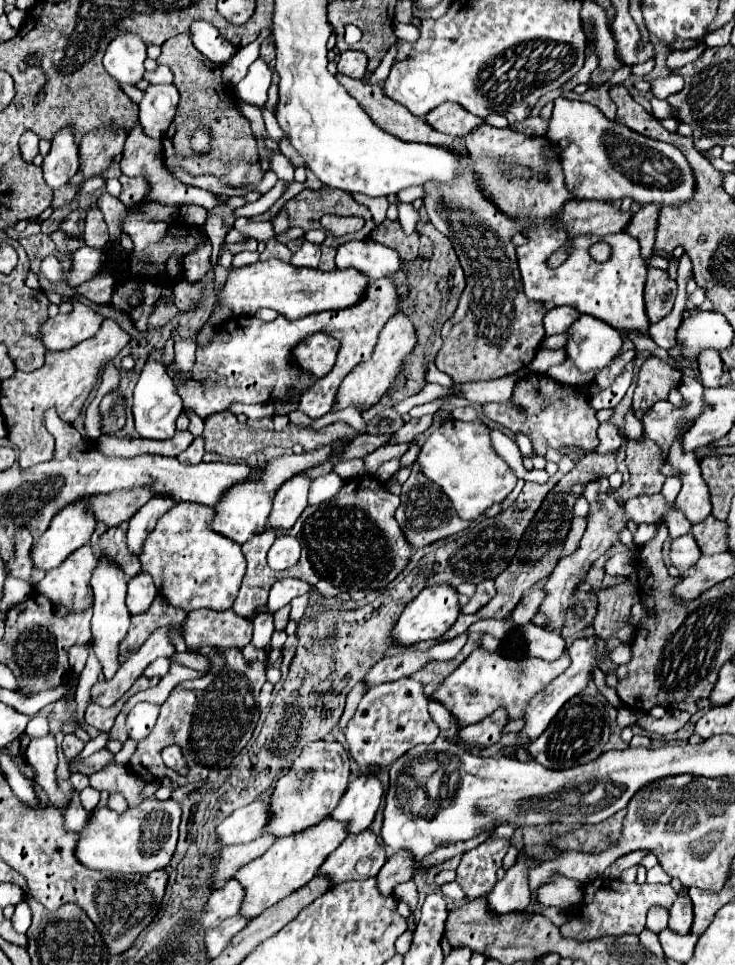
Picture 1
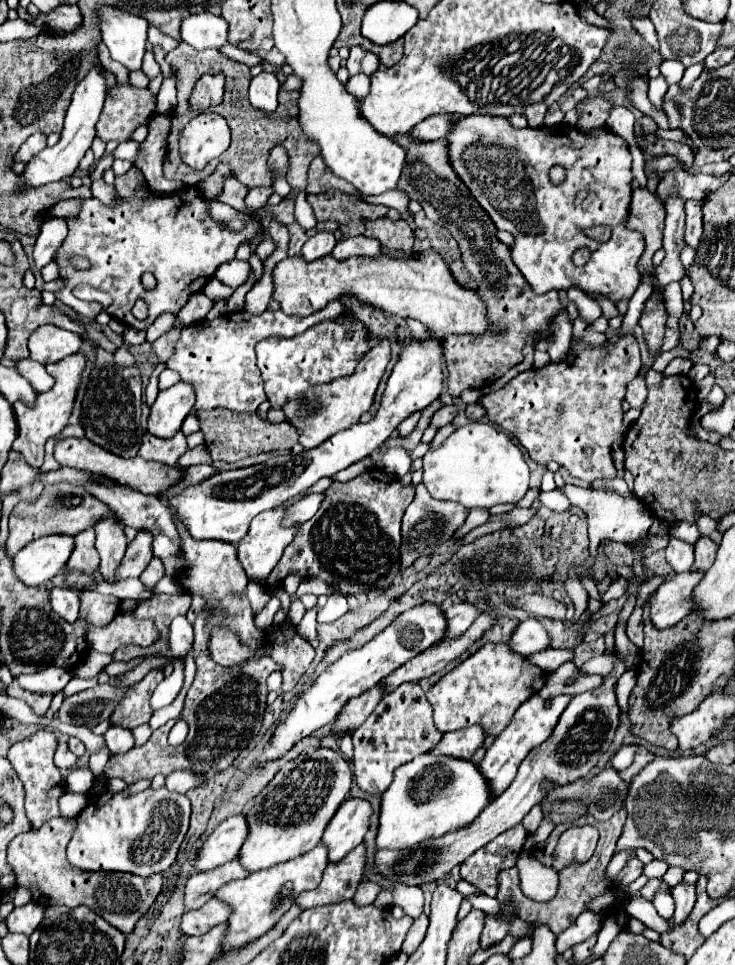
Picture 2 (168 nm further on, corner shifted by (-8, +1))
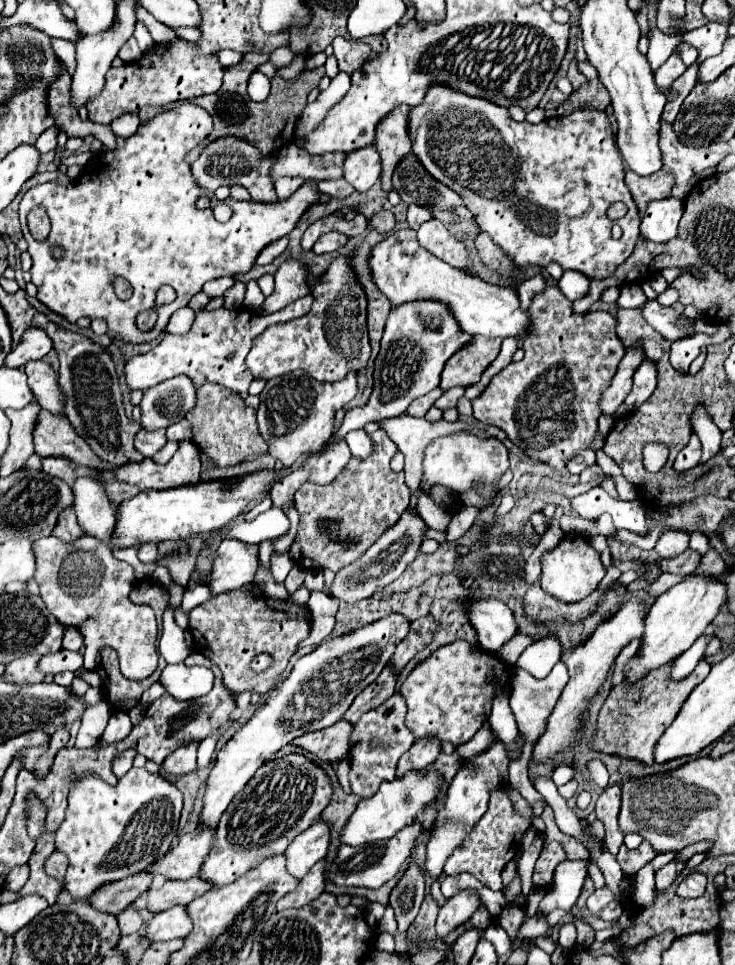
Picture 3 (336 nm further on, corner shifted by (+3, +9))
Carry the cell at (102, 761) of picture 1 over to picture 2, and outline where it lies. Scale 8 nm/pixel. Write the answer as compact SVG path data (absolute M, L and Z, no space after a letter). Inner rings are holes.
M61 740L55 752L55 766L61 770L69 770L69 768L77 768L77 756L67 748L67 742Z

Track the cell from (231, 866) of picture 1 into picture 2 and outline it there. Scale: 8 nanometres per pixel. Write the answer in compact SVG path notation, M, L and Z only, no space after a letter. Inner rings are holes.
M237 858L209 870L209 872L193 874L185 886L187 910L201 908L223 884L227 884L229 880L235 880L235 878L245 878L247 874L249 872L245 872L245 868L241 868L241 860L237 860Z

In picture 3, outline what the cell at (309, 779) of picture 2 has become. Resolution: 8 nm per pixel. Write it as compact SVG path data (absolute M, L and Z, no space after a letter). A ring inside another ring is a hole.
M286 754L260 766L222 814L214 848L210 848L198 876L212 886L226 886L262 860L282 854L300 832L320 818L330 798L332 780L302 754Z

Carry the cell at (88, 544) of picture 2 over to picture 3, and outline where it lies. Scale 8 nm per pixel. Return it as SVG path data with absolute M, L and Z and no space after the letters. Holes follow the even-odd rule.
M72 508L62 510L60 516L58 516L58 524L56 524L52 536L60 538L60 540L64 540L64 542L72 542L72 540L78 540L82 534L84 534L84 532L82 532L82 528L80 528L78 522L76 522L74 510L72 510Z

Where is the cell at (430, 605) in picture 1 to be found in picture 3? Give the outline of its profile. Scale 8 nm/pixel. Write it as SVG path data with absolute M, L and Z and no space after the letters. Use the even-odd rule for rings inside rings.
M388 614L360 630L324 640L314 652L302 656L290 676L270 690L266 704L262 704L252 720L236 730L232 740L218 752L206 782L200 826L216 828L224 808L244 788L254 772L280 748L306 732L316 732L342 720L354 698L378 678L394 654L396 644L406 638L408 630L410 622L402 614Z

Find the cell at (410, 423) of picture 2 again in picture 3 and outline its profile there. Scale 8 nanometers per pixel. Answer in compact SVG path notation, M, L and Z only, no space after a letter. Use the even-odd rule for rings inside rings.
M382 430L370 434L370 440L374 450L368 458L350 458L346 468L330 484L320 486L306 482L294 494L300 526L296 542L290 548L290 556L308 570L328 568L338 572L340 568L352 564L374 544L374 540L378 540L386 528L394 526L398 516L402 516L408 508L410 490L404 484L404 474L394 474L390 470L390 458L398 452L398 448ZM348 536L358 538L356 548L346 548L342 544Z

